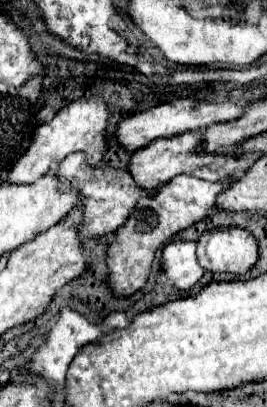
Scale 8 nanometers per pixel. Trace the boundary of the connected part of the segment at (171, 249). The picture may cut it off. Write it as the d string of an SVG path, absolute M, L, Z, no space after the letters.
M168 243L162 253L162 271L180 291L188 291L202 277L196 261L196 243Z

